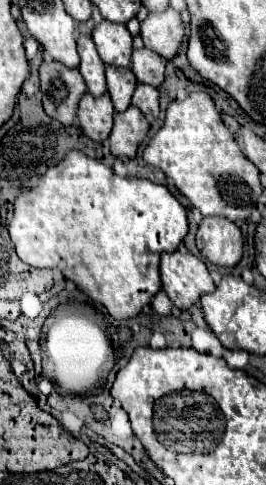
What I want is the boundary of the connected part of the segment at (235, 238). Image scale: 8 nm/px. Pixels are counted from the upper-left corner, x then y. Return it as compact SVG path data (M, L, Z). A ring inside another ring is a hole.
M205 217L197 229L197 247L211 263L233 267L243 255L243 235L225 217Z

